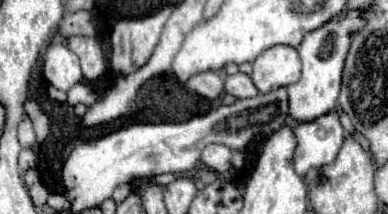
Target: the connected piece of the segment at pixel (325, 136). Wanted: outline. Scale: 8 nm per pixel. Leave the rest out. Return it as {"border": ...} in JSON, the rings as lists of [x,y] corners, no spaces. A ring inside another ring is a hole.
{"border":[[[337,112],[325,114],[315,122],[299,124],[293,130],[297,140],[293,166],[299,176],[305,176],[309,168],[319,168],[333,162],[345,138]]]}

